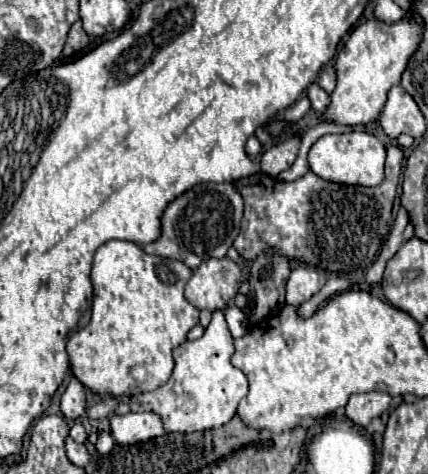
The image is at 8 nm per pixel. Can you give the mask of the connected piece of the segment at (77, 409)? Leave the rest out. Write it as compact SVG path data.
M70 376L68 388L62 394L62 402L60 402L60 410L64 414L64 418L68 420L76 420L86 412L86 398L84 398L84 388L80 384L80 380L76 376Z

